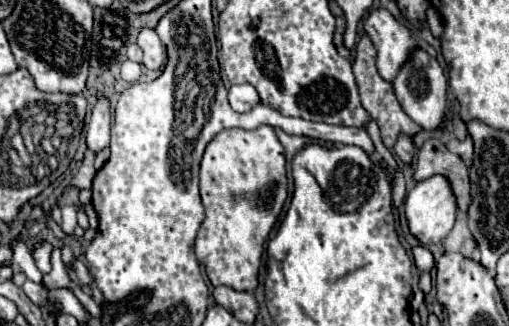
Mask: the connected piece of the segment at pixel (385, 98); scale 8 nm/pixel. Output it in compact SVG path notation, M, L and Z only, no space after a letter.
M364 35L360 39L360 43L356 45L356 57L354 57L354 77L356 77L356 83L358 83L358 91L360 91L360 101L362 101L362 107L370 113L370 117L378 123L380 127L380 135L382 135L382 143L392 149L392 145L396 143L398 135L400 133L406 133L406 135L416 135L420 131L420 127L410 121L410 117L406 117L406 113L402 111L402 107L398 105L396 101L396 95L394 95L394 89L390 83L386 83L378 71L376 71L376 51L374 51L374 45L372 41Z

